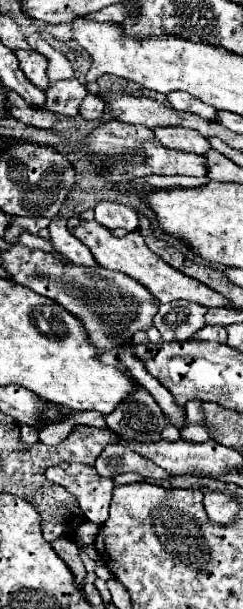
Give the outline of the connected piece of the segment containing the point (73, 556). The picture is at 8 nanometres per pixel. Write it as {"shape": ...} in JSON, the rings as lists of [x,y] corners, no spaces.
{"shape":[[[58,538],[52,542],[52,548],[56,550],[56,554],[68,564],[68,568],[72,570],[74,578],[76,578],[76,584],[82,586],[84,582],[84,576],[86,576],[86,570],[84,570],[84,564],[80,560],[80,550],[76,546],[74,540],[70,538]]]}

